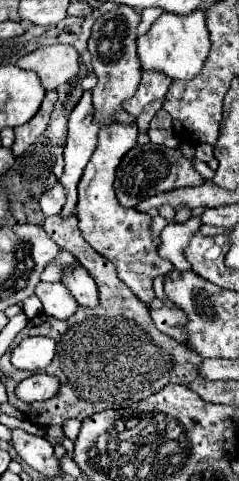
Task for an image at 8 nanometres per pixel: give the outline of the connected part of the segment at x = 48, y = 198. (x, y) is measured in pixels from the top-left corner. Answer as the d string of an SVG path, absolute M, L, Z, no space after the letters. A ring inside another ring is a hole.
M61 185L51 187L41 199L39 199L39 207L43 211L43 215L57 215L61 211L61 205L65 203L65 189L61 189Z

